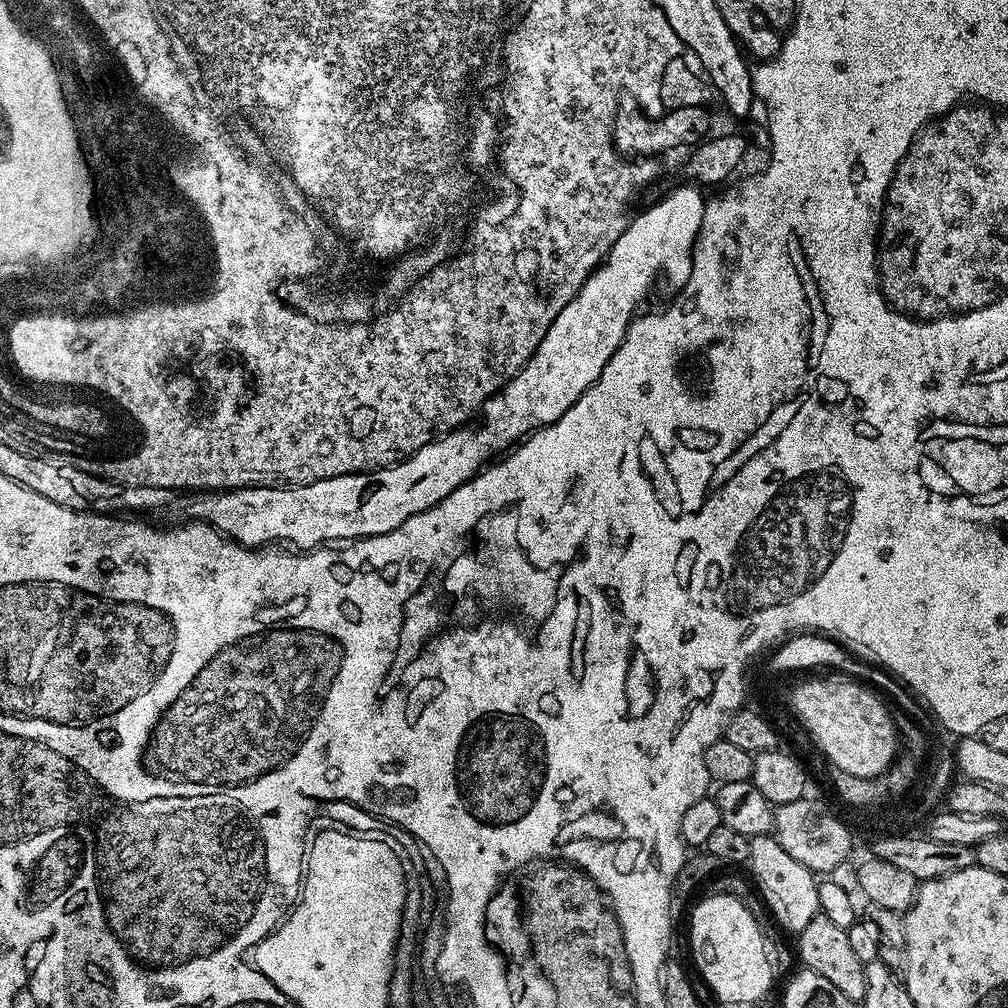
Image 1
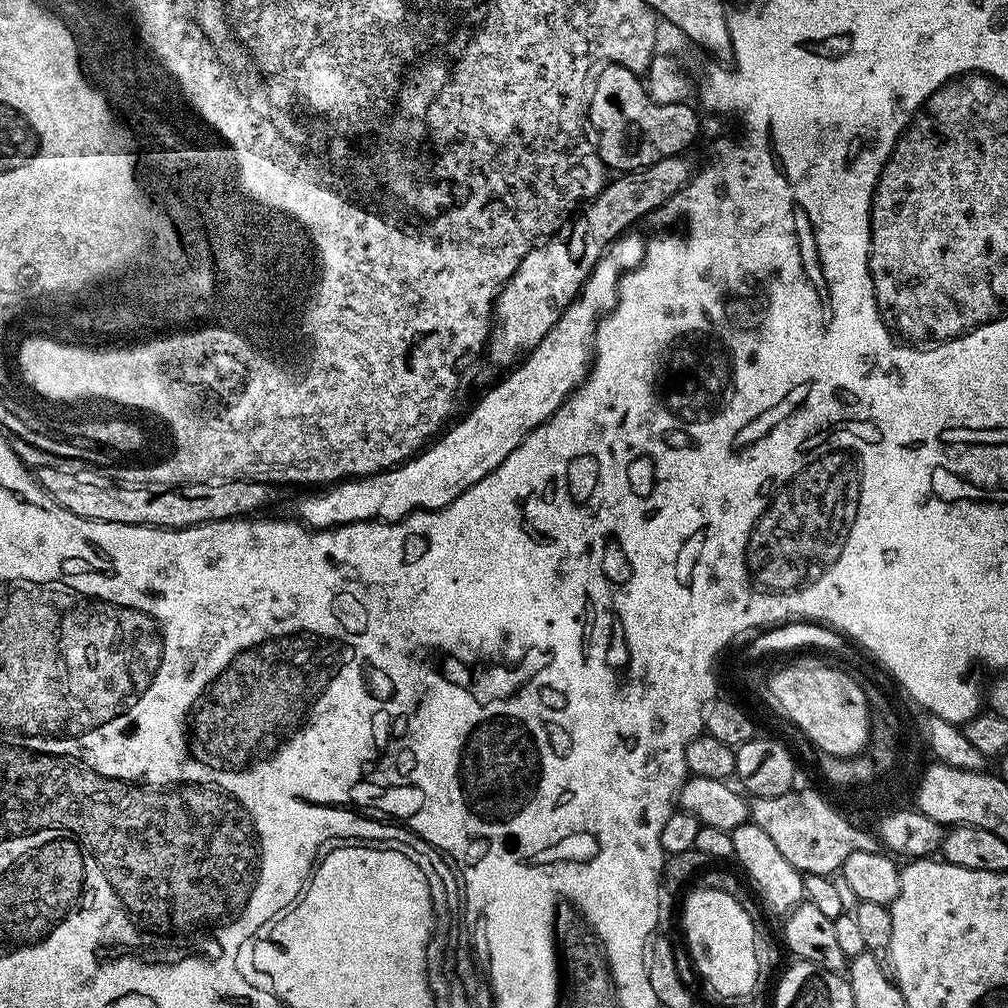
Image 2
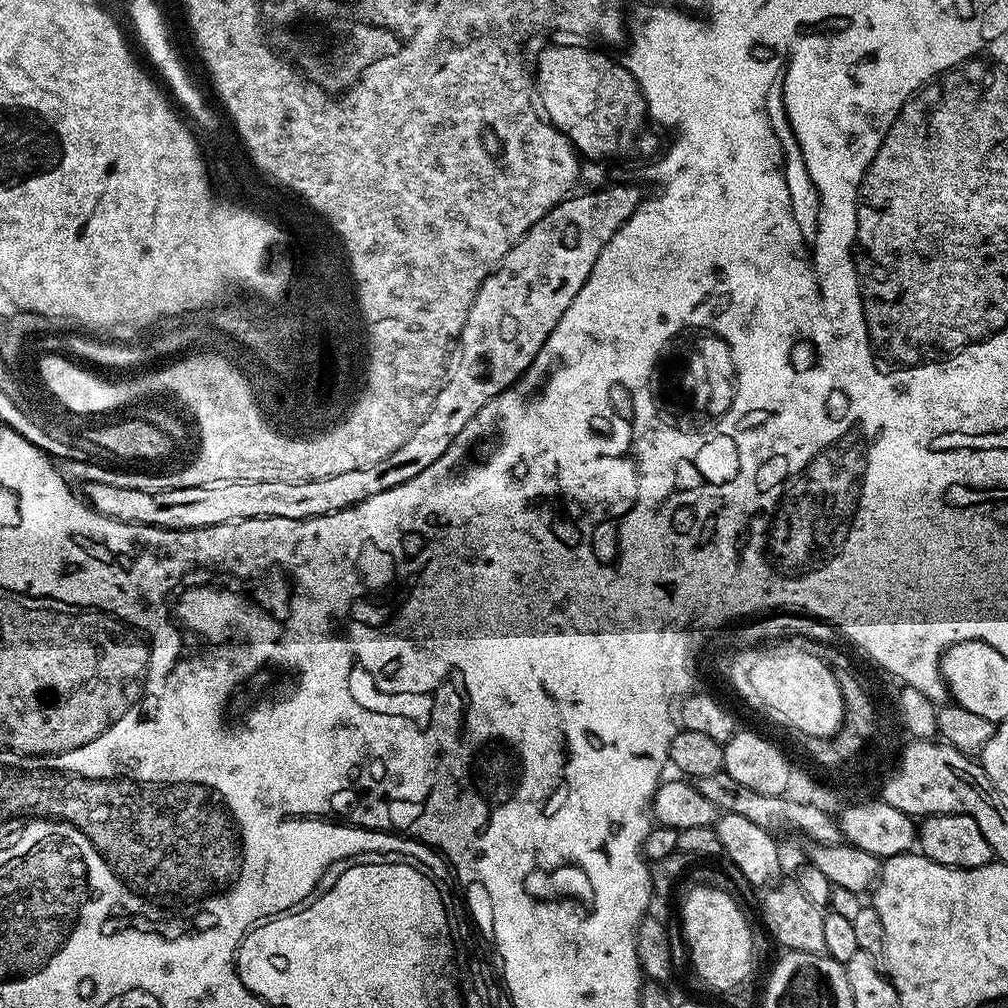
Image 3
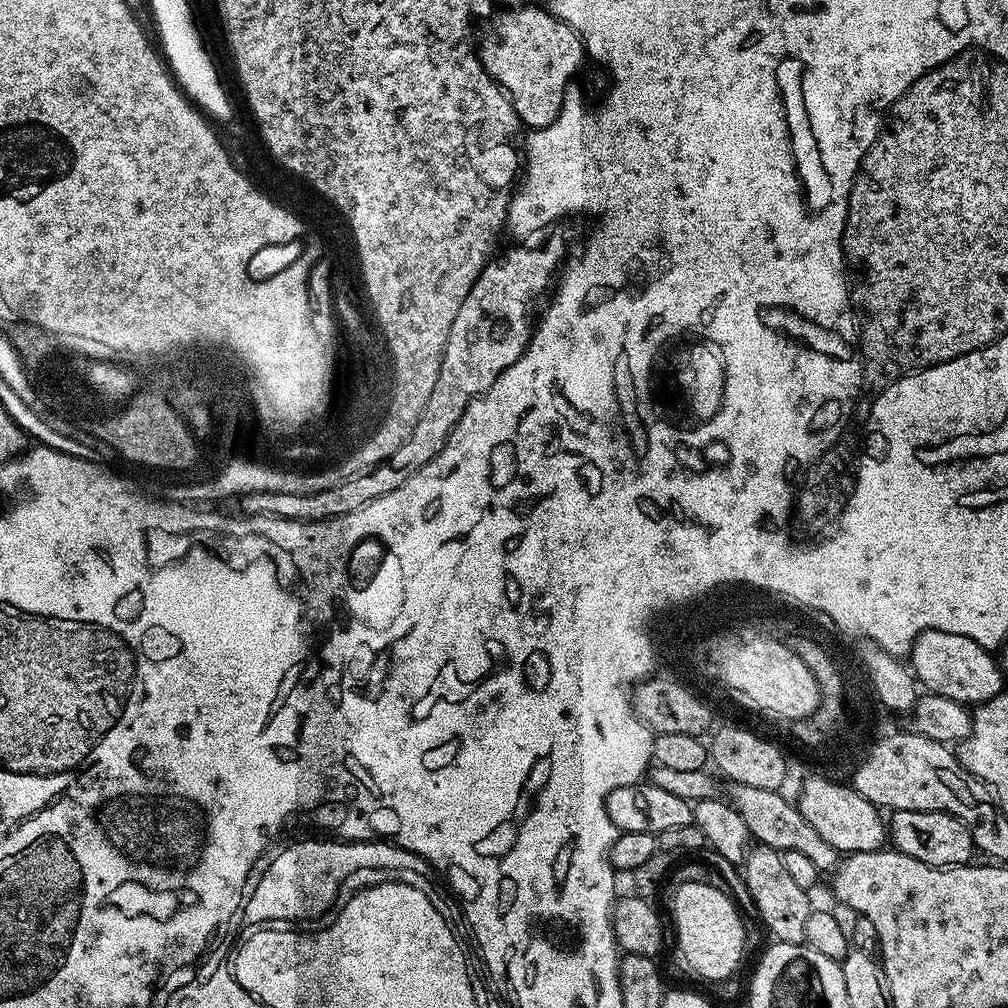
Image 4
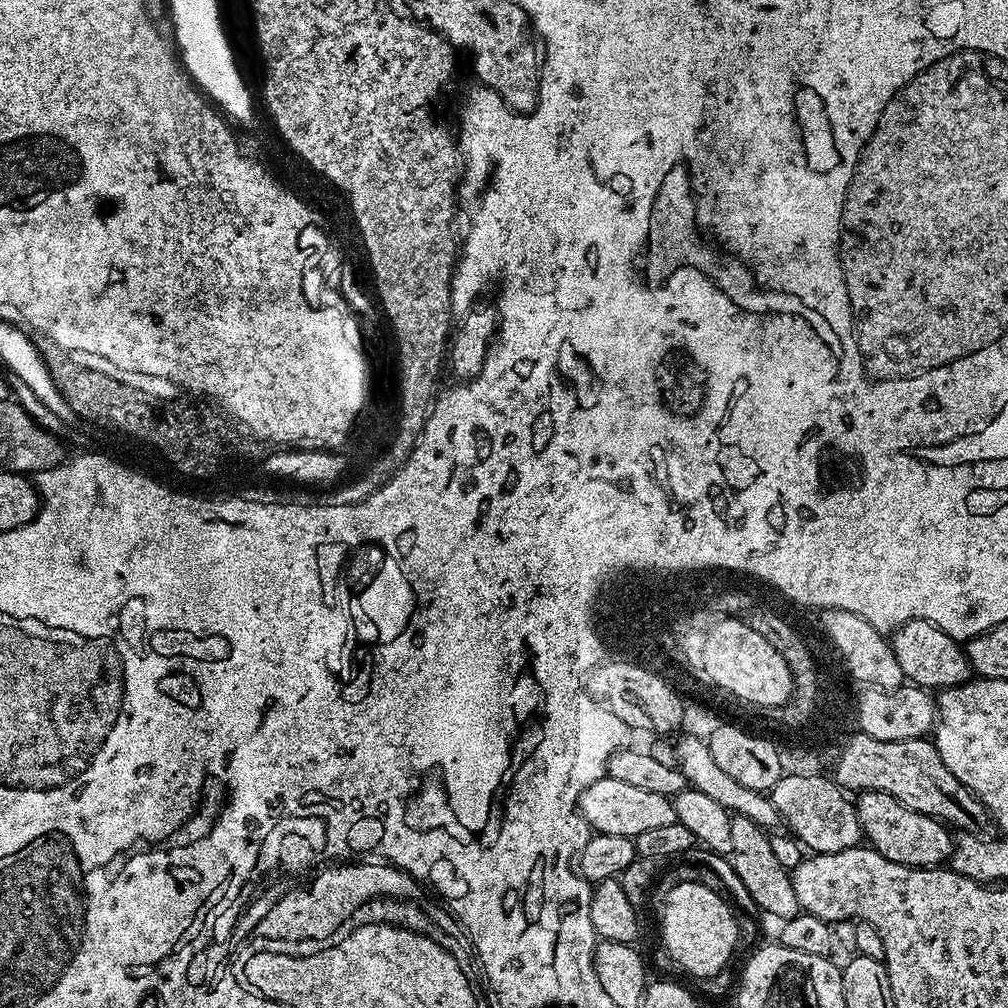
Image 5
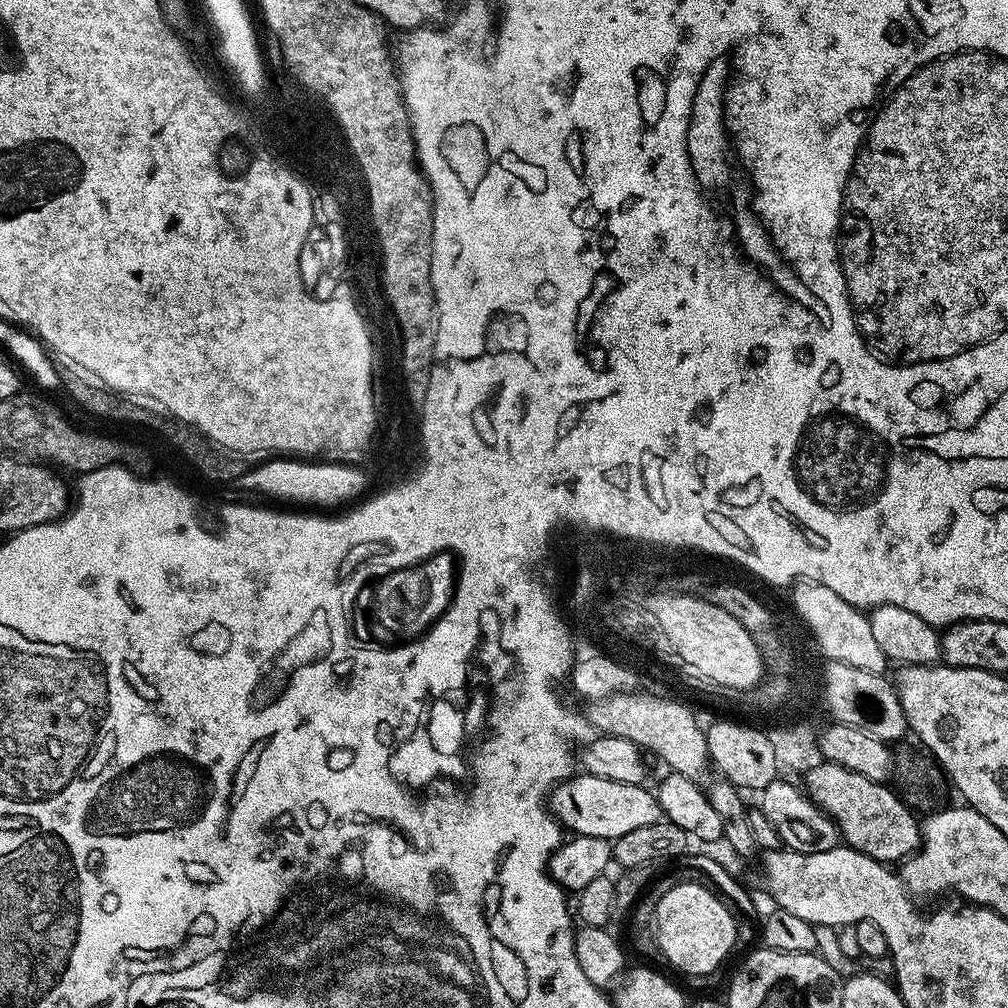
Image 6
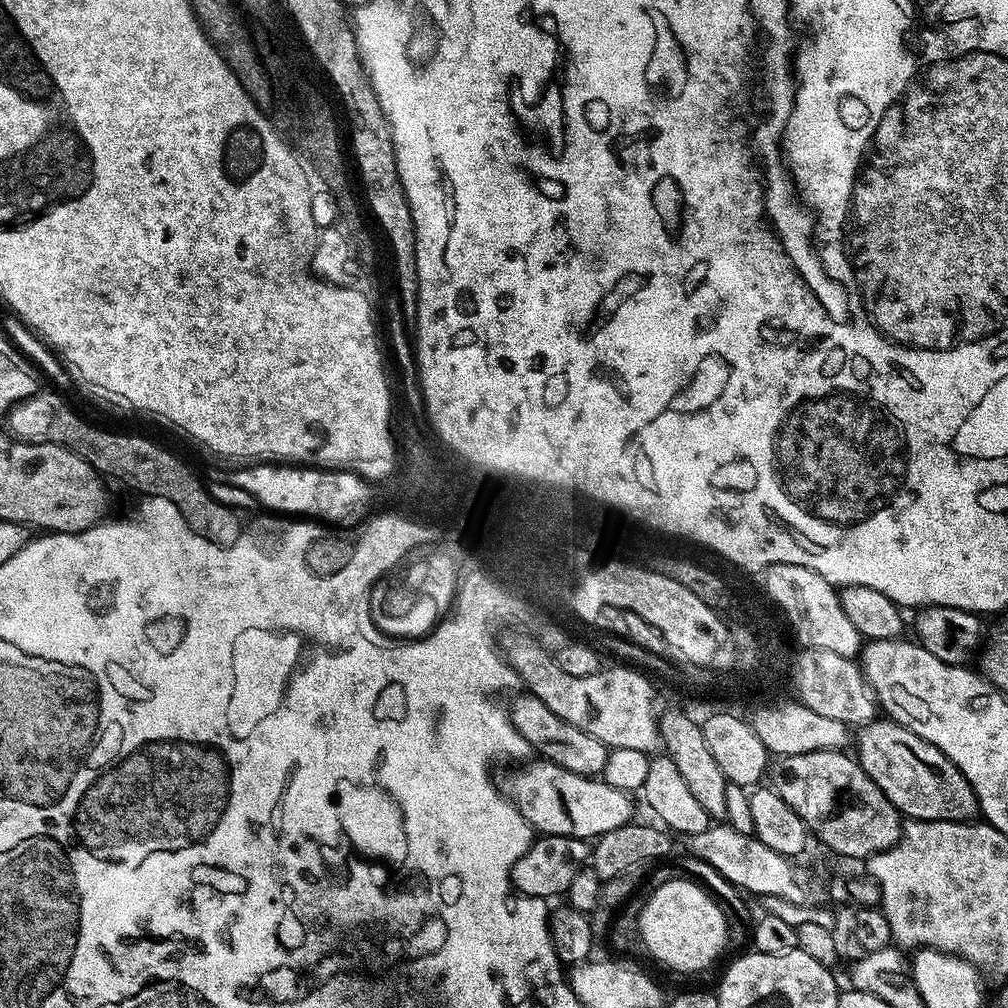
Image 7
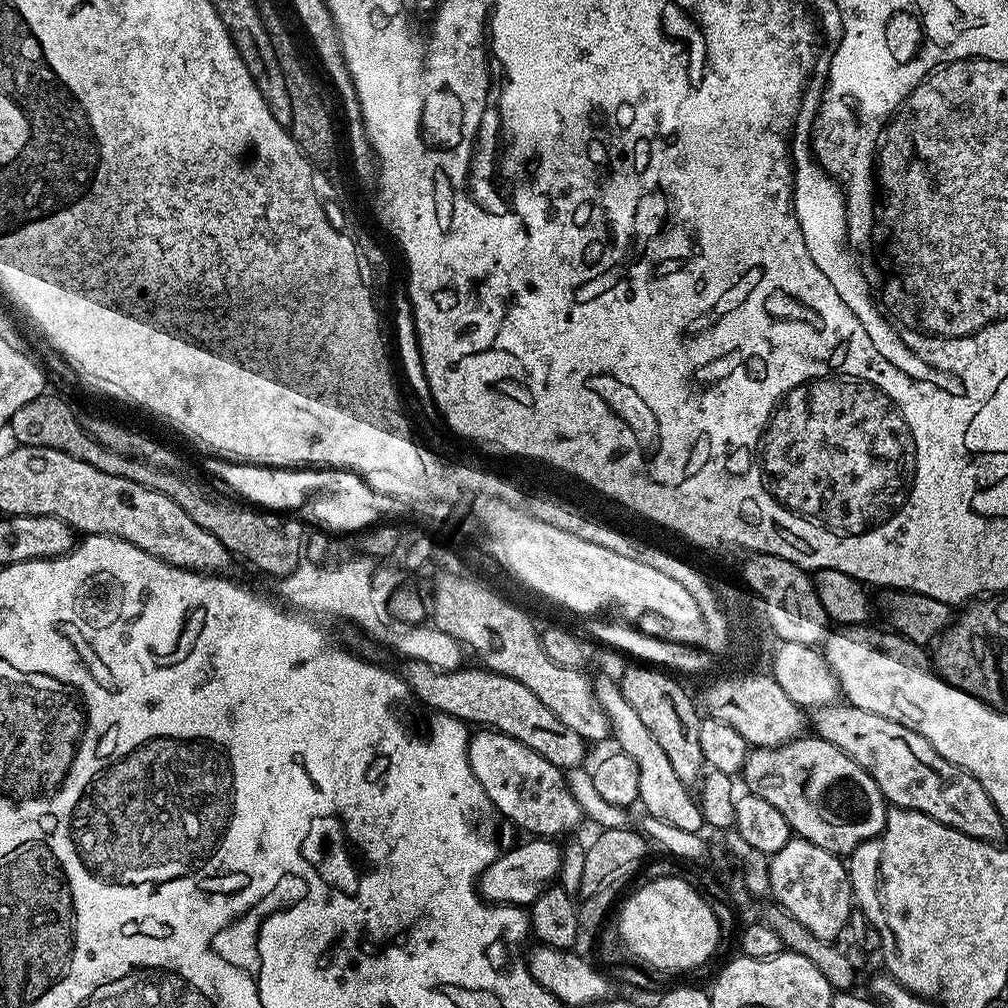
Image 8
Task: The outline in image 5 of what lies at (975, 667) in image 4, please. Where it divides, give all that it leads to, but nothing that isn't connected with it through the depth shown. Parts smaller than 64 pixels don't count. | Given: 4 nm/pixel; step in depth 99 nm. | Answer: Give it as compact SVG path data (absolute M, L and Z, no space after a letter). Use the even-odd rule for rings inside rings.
M925 620L906 622L891 633L890 643L894 650L894 658L898 658L898 666L902 666L905 681L915 684L917 688L943 690L973 679L972 666L961 641L943 632L936 624Z

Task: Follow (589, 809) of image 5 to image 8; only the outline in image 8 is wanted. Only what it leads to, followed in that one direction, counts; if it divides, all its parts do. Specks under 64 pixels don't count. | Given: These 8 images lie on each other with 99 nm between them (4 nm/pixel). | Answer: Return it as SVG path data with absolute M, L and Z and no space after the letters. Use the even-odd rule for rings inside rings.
M476 730L471 733L468 742L468 761L474 770L474 778L488 795L489 805L497 808L508 820L513 820L520 828L532 832L536 838L560 838L563 832L576 828L582 824L582 813L574 794L570 794L565 773L554 762L546 762L542 754L534 754L530 746L522 746L514 738L495 730Z

